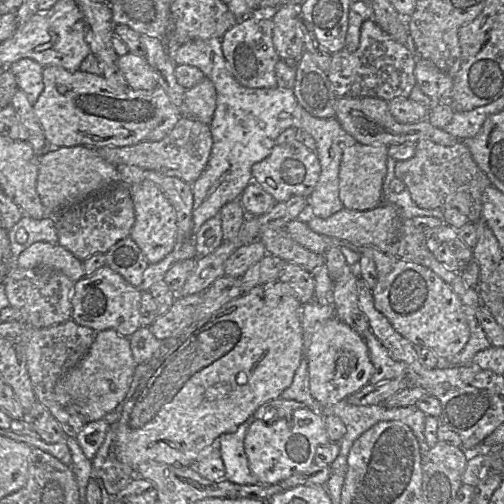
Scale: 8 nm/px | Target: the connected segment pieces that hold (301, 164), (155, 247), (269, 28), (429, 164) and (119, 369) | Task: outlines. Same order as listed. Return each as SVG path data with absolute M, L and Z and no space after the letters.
M296 139L276 144L270 155L252 167L253 182L259 184L276 202L285 202L293 196L309 197L314 191L321 172L316 152Z
M151 181L131 185L130 193L135 209L130 238L139 246L149 264L158 263L175 248L178 230L176 212L160 188Z
M273 10L252 14L228 29L222 40L222 51L233 77L247 88L274 88L277 86L275 65L279 56L273 45Z
M430 140L418 141L415 148L414 156L397 161L394 169L395 178L405 184L414 203L424 209L456 208L469 222L481 221L482 194L492 184L473 159L469 148L462 141L443 146Z
M114 329L98 331L87 354L57 380L55 398L68 411L82 415L88 422L105 418L125 397L136 365L128 337Z

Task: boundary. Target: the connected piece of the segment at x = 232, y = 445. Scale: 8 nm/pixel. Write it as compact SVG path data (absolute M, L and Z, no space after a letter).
M254 416L249 417L236 432L221 435L217 441L225 466L225 479L235 485L258 484L257 478L249 468L244 448L246 433L255 420Z

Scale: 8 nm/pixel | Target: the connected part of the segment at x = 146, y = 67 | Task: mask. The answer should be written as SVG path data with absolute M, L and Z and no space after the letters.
M128 52L119 56L116 63L133 90L153 90L158 86L157 76L145 58Z

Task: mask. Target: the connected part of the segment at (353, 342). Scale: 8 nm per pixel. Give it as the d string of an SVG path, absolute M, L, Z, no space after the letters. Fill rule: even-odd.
M336 316L314 327L311 344L306 351L310 392L322 407L332 406L370 383L374 373L365 339ZM342 365L352 369L341 374Z

